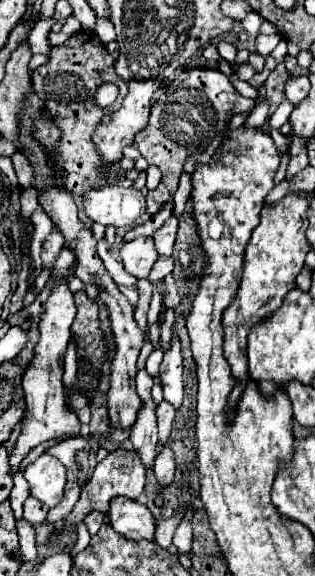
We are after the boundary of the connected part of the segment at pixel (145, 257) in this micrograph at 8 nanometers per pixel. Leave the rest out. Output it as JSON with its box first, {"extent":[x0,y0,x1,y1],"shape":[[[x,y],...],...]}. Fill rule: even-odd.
{"extent":[121,237,157,279],"shape":[[[137,237],[121,247],[121,261],[129,275],[143,279],[149,275],[153,263],[157,261],[157,251],[153,247],[153,237]]]}

